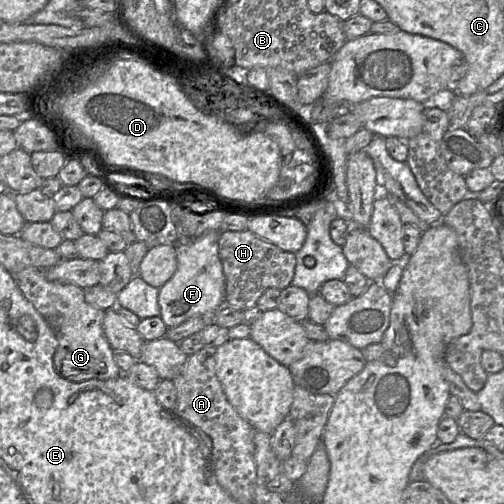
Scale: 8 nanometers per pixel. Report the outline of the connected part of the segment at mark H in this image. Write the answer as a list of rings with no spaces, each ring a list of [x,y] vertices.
[[[248,229],[220,231],[218,253],[226,282],[225,305],[245,310],[257,306],[259,297],[268,288],[283,290],[291,285],[296,266],[295,253],[280,249]]]

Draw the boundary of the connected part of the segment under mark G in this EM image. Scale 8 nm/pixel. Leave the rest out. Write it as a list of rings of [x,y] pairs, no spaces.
[[[26,268],[13,275],[22,294],[43,316],[58,339],[53,356],[57,373],[71,382],[110,380],[123,375],[104,333],[105,311],[86,302],[84,290],[79,286],[50,281],[43,270]]]

